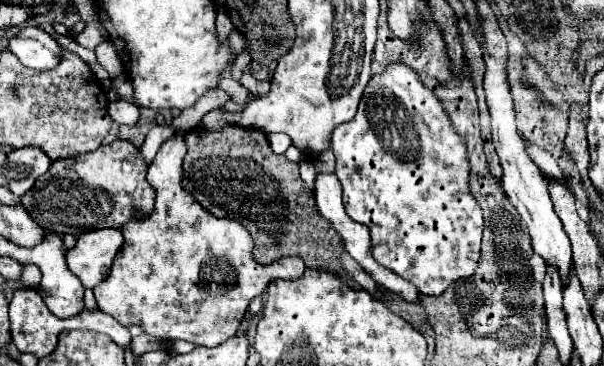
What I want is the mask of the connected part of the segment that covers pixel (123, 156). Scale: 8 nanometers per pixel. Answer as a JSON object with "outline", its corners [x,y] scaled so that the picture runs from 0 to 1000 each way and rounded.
{"outline":[[[190,383],[154,415],[91,437],[81,470],[35,536],[35,557],[68,623],[101,639],[131,645],[164,623],[200,623],[224,574],[253,579],[257,519],[240,492],[240,475],[243,443],[233,432],[230,404],[210,383]]]}

